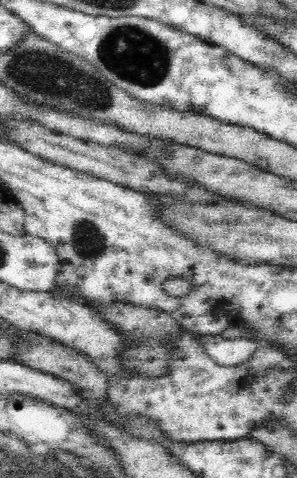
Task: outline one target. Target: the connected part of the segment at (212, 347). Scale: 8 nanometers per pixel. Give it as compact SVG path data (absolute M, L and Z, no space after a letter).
M198 335L198 341L202 343L204 353L221 366L237 366L253 356L257 347L263 345L261 341L238 339L224 339L220 335Z

